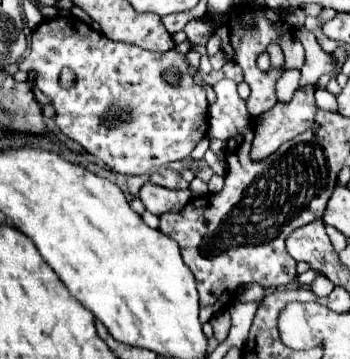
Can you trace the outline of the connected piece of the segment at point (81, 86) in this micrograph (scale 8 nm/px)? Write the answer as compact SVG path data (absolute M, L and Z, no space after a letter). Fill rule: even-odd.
M52 18L42 22L32 32L30 54L20 62L19 70L34 70L36 84L50 98L50 104L56 110L54 122L62 134L82 144L86 152L98 156L106 166L118 174L146 174L168 166L176 160L184 160L192 154L196 144L208 132L208 100L202 86L194 84L192 74L188 74L188 62L184 54L174 50L168 52L148 52L132 44L114 42L104 34L88 28L84 22L72 22L70 18ZM62 68L70 68L76 74L72 88L60 86ZM176 68L180 74L178 84L164 80L164 72Z

